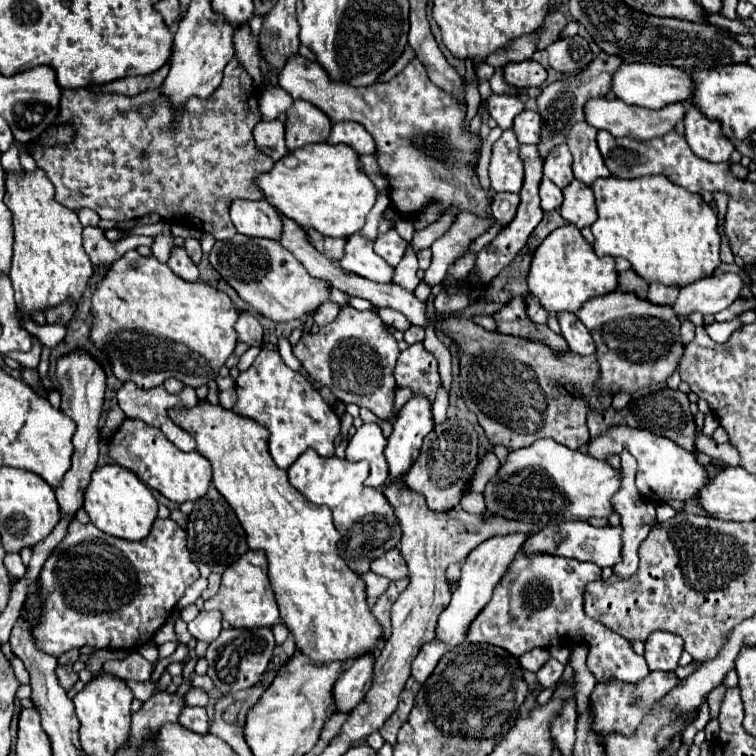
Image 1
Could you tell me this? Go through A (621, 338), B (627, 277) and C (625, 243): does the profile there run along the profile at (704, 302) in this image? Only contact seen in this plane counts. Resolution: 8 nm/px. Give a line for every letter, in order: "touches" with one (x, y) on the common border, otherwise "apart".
A: touches (675, 313)
B: apart
C: touches (696, 280)

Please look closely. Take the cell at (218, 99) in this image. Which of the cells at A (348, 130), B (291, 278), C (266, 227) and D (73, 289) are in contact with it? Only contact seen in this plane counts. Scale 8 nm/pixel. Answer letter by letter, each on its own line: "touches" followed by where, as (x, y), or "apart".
A: apart
B: touches (227, 239)
C: touches (230, 206)
D: touches (54, 191)

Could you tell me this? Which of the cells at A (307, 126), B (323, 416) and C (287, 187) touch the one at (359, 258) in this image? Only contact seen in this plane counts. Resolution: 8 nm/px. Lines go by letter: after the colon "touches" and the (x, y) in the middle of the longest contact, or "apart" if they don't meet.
A: apart
B: apart
C: touches (352, 233)

